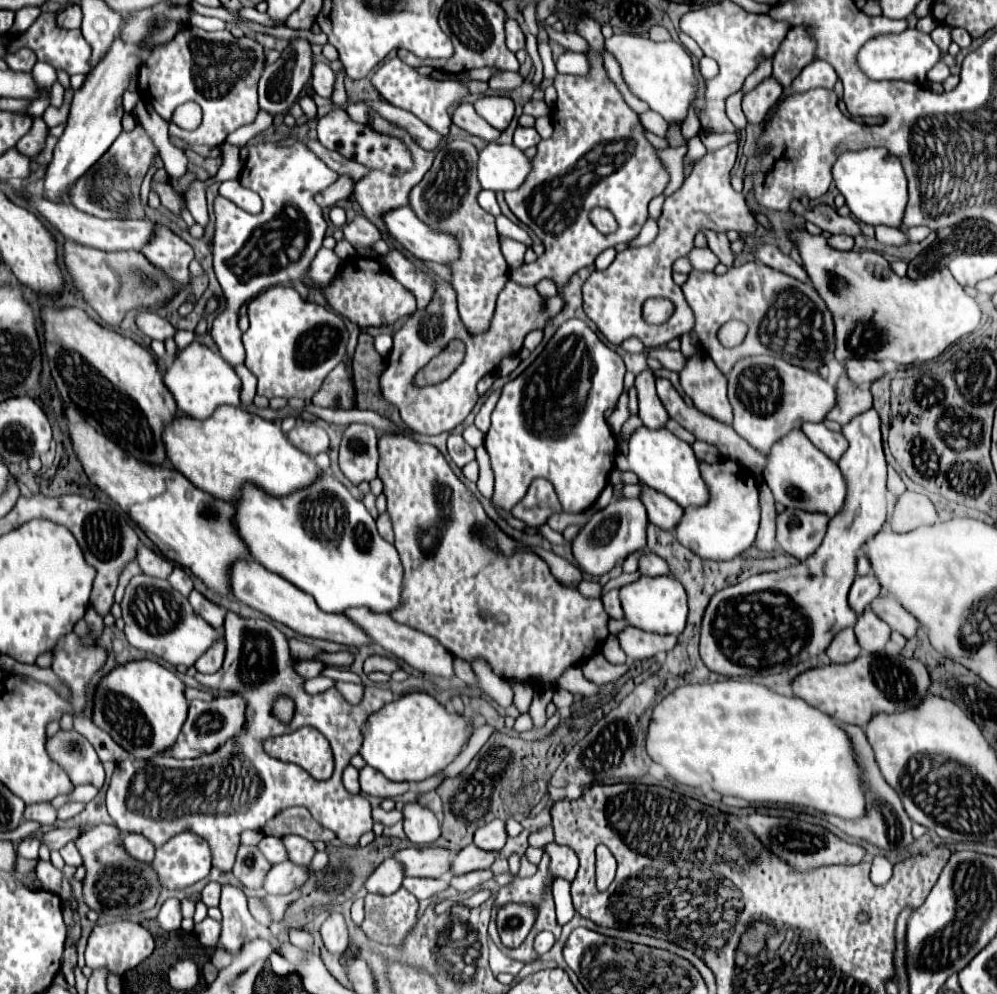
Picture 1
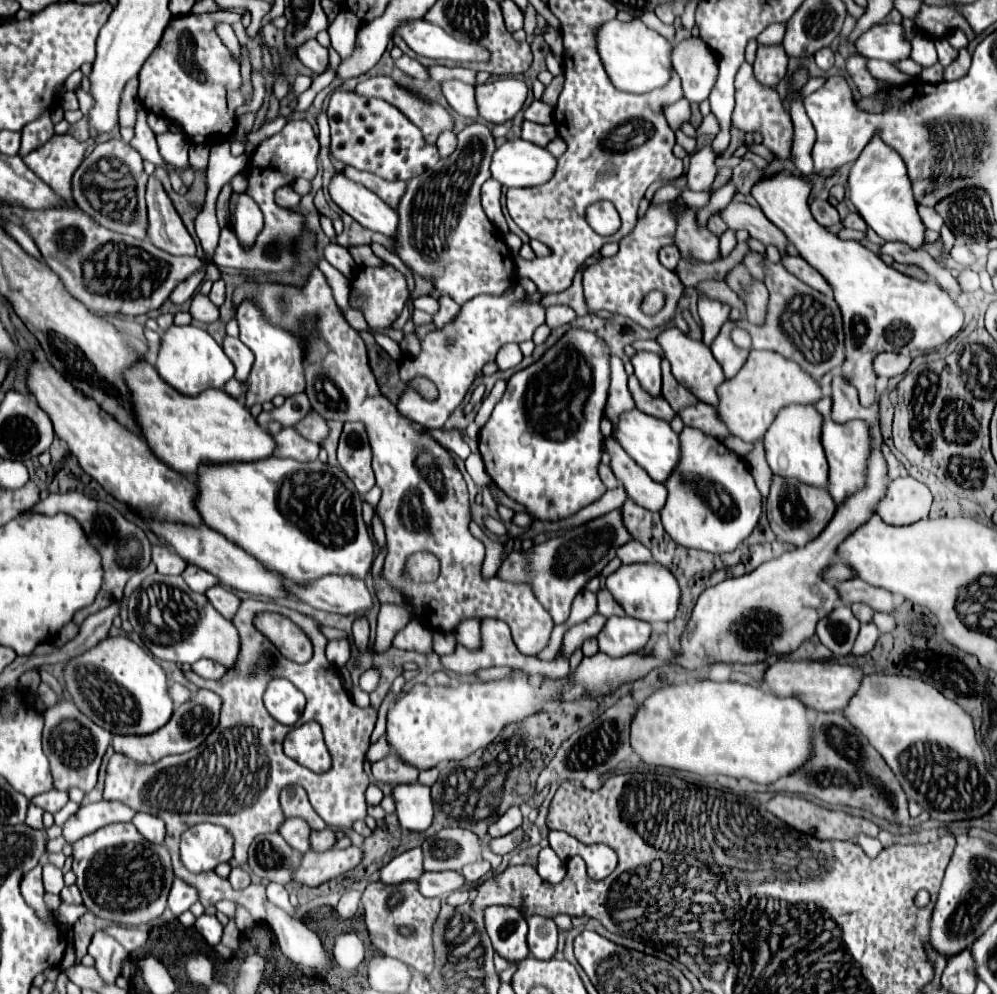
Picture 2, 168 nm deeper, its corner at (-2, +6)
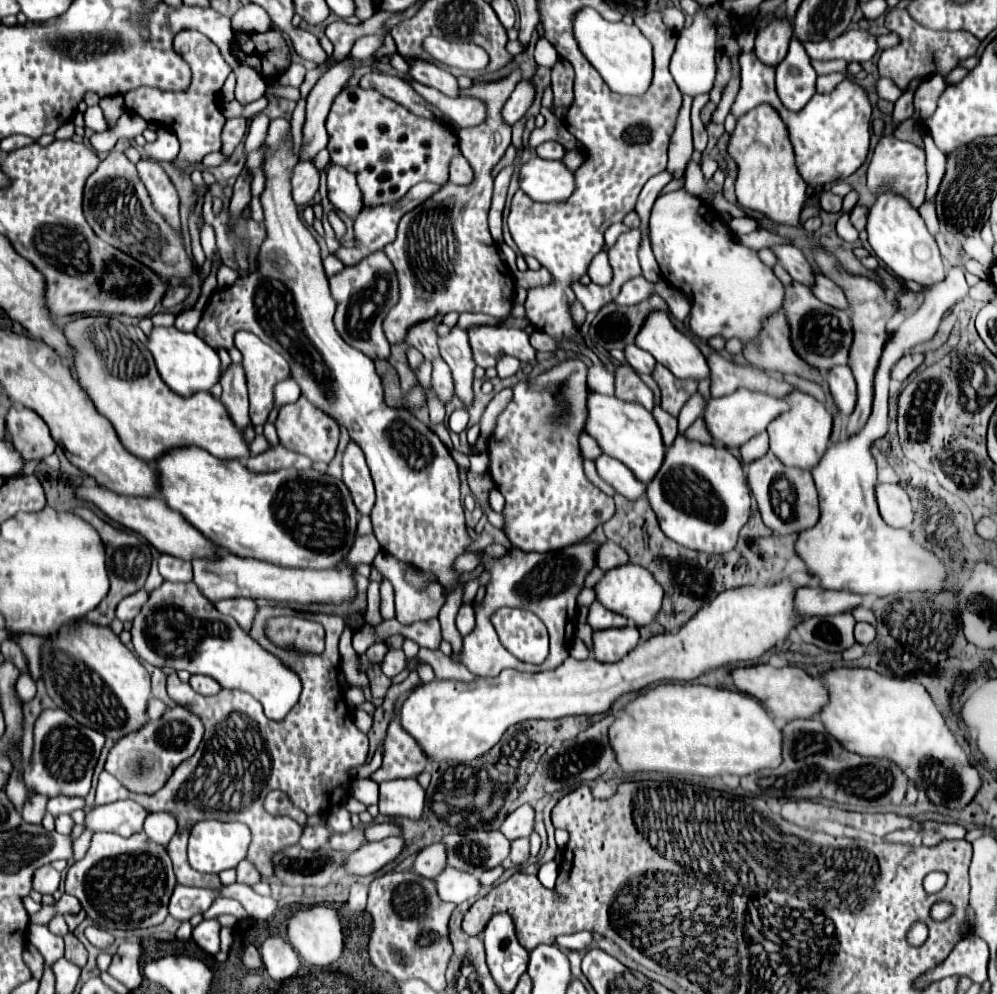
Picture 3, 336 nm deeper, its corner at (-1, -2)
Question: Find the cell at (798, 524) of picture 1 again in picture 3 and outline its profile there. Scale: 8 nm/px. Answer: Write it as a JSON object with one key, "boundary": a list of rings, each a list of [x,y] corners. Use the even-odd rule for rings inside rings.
{"boundary":[[[768,453],[762,459],[750,463],[748,483],[750,483],[752,495],[758,501],[758,511],[762,515],[762,521],[768,529],[772,529],[772,533],[798,535],[816,525],[820,517],[820,509],[818,509],[820,501],[818,501],[818,491],[814,487],[814,479],[810,471],[784,467],[772,453]]]}

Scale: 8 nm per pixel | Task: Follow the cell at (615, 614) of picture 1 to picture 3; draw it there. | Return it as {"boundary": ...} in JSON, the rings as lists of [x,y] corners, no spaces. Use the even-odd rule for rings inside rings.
{"boundary":[[[594,601],[590,605],[590,613],[588,613],[588,623],[594,631],[598,629],[610,629],[610,627],[626,627],[626,617],[608,611],[600,601]]]}

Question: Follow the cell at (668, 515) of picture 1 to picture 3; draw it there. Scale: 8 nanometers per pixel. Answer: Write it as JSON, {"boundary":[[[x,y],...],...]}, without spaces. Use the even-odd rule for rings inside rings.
{"boundary":[[[600,455],[596,461],[596,469],[598,475],[626,499],[634,501],[646,495],[646,485],[638,483],[638,479],[634,479],[634,473],[624,463],[618,463],[618,459],[610,455]]]}

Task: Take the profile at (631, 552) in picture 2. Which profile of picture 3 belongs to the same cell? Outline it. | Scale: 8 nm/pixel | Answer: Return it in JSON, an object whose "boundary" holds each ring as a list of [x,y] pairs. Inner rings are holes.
{"boundary":[[[606,541],[598,549],[598,567],[602,567],[604,571],[620,567],[620,565],[626,565],[626,563],[630,563],[630,559],[628,559],[626,551],[622,551],[622,547],[618,543]]]}

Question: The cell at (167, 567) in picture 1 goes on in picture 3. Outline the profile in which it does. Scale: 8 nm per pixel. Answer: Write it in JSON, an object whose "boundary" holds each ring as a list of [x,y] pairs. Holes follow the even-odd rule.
{"boundary":[[[160,555],[158,567],[160,567],[160,575],[164,577],[164,581],[172,581],[172,583],[192,581],[192,563],[188,561],[182,561],[172,555]]]}

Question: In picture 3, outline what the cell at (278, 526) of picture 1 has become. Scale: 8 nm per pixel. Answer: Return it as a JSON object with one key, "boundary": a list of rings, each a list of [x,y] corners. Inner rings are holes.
{"boundary":[[[188,447],[182,451],[170,451],[158,459],[160,493],[170,509],[178,511],[188,523],[192,523],[214,545],[230,551],[238,557],[260,559],[278,567],[290,569],[334,569],[340,565],[356,539],[358,509],[350,499],[350,491],[342,479],[330,477],[316,469],[278,469],[270,473],[254,473],[240,461],[214,459],[214,455]]]}

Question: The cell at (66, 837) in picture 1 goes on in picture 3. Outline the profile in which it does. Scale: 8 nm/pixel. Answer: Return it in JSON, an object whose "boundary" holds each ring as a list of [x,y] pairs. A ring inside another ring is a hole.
{"boundary":[[[116,801],[110,805],[94,807],[84,819],[84,829],[92,833],[112,831],[122,837],[130,837],[142,831],[146,815],[148,813],[144,807],[140,807],[136,801]]]}

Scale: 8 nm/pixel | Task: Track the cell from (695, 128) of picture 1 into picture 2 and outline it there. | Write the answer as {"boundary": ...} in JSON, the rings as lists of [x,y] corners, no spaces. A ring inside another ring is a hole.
{"boundary":[[[701,35],[679,41],[671,61],[681,77],[685,99],[691,103],[701,103],[707,99],[717,81],[717,59],[707,41]]]}

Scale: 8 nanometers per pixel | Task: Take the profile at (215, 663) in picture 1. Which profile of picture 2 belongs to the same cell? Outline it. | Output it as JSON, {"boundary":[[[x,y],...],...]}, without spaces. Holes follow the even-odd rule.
{"boundary":[[[201,659],[201,661],[193,663],[193,665],[191,665],[191,671],[195,671],[195,673],[197,673],[199,677],[203,677],[203,679],[221,679],[221,677],[225,675],[223,667],[219,667],[217,663],[211,663],[211,661],[207,661],[207,659]]]}

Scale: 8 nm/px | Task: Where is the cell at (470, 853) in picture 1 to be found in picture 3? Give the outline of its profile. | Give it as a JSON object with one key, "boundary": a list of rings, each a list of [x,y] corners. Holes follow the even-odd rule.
{"boundary":[[[514,839],[512,841],[512,847],[510,847],[510,855],[502,861],[502,867],[508,869],[508,867],[518,867],[522,865],[524,861],[528,861],[530,857],[530,845],[528,845],[528,839]]]}

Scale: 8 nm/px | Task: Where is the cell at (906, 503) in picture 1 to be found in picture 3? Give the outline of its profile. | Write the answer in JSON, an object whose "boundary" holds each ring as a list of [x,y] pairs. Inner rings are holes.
{"boundary":[[[878,485],[876,499],[882,519],[890,527],[910,527],[914,523],[914,507],[902,485]]]}

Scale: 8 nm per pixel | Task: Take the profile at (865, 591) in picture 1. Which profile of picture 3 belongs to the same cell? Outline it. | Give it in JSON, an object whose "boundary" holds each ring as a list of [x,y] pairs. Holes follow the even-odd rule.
{"boundary":[[[856,623],[854,635],[856,635],[856,641],[858,641],[858,643],[868,645],[868,643],[874,641],[874,637],[876,637],[876,629],[874,629],[870,623]]]}

